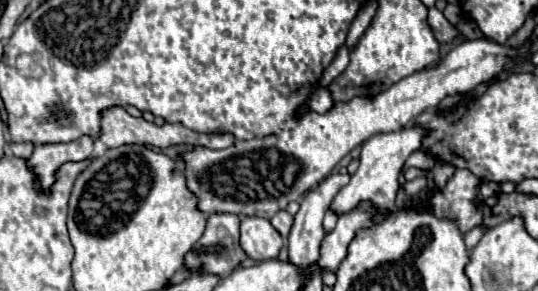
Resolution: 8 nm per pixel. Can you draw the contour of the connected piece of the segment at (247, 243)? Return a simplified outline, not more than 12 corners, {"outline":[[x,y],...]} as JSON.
{"outline":[[242,217],[240,247],[254,261],[278,257],[284,239],[262,217]]}

